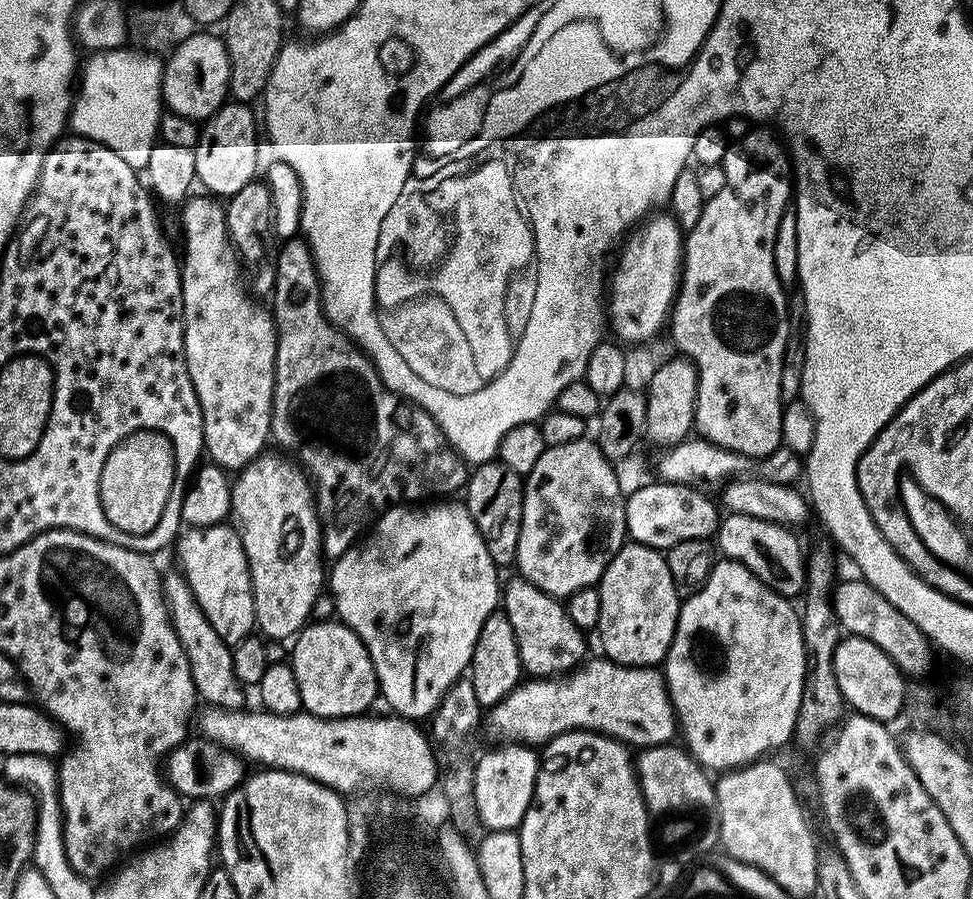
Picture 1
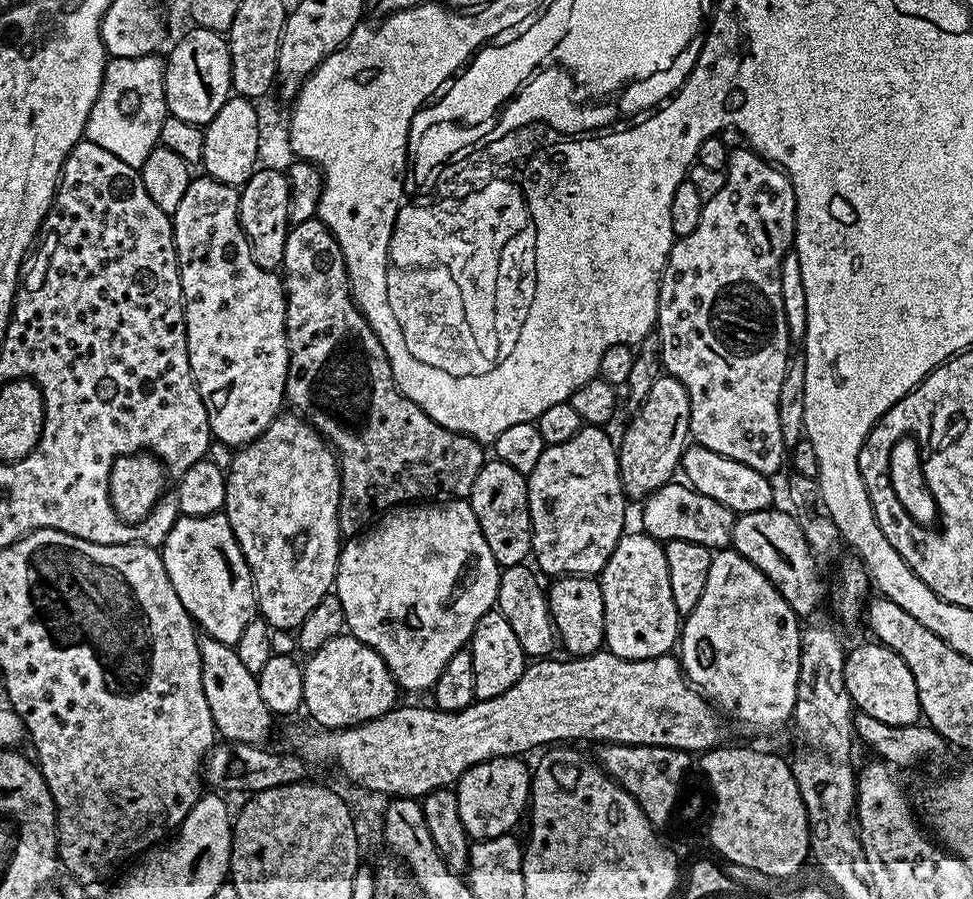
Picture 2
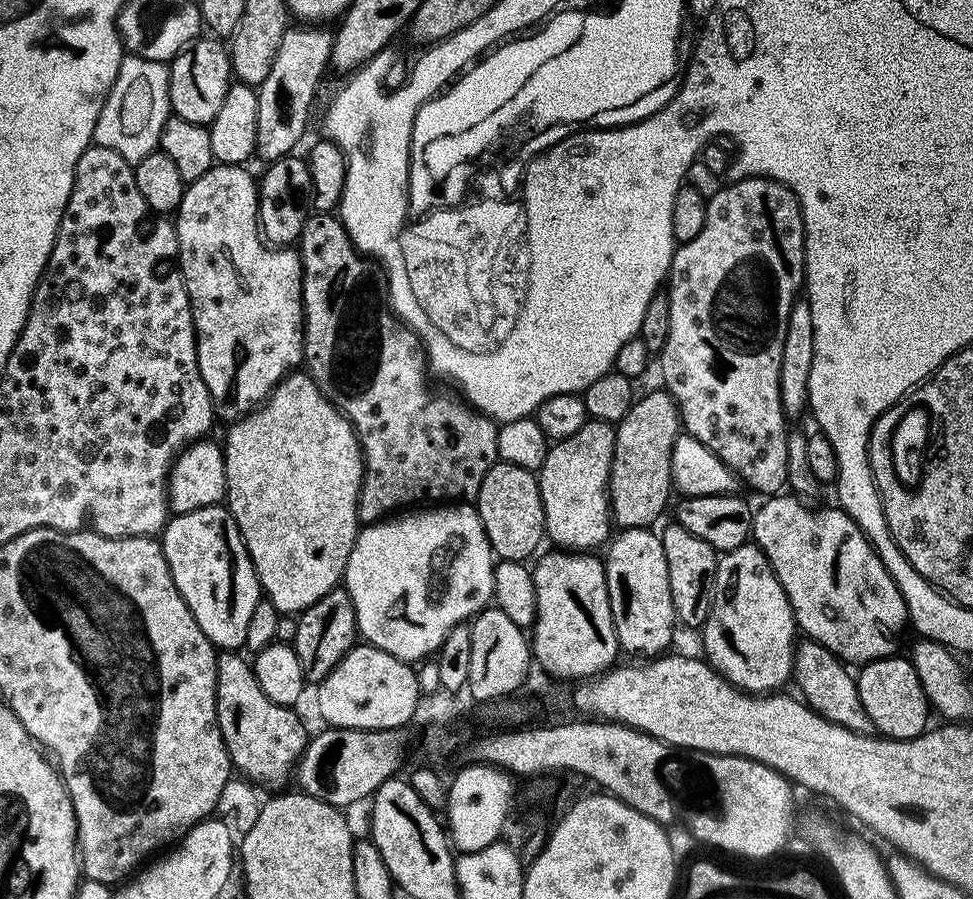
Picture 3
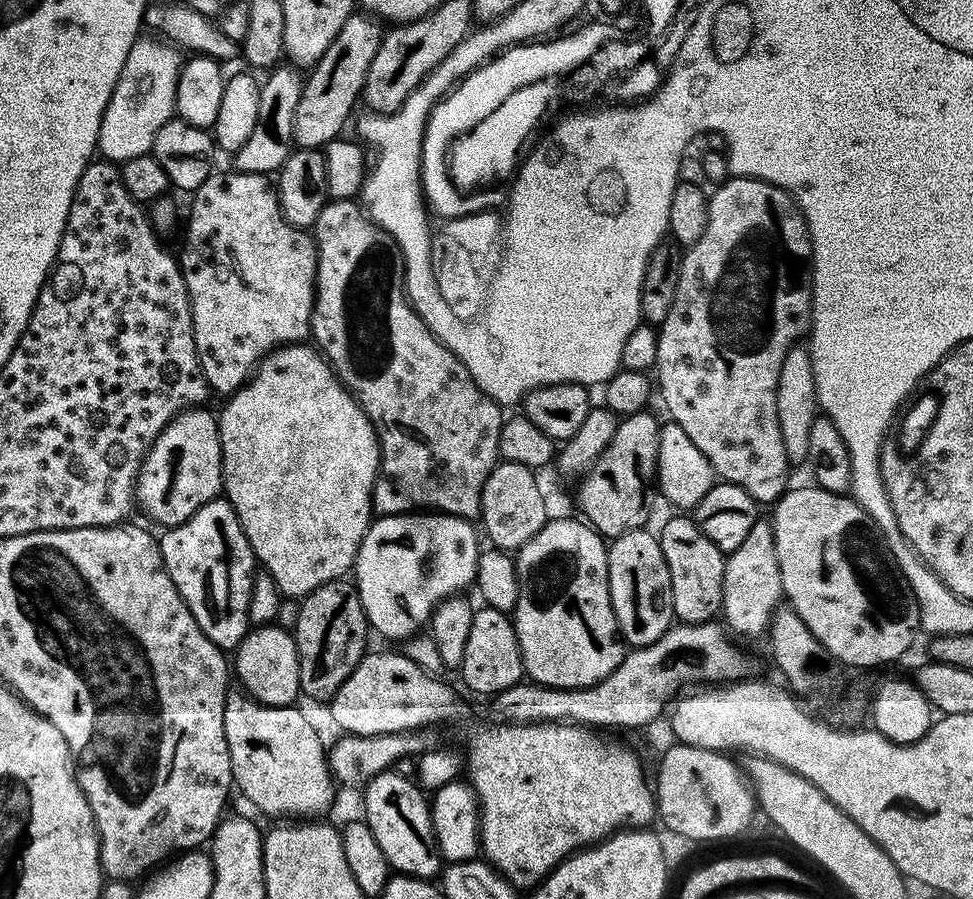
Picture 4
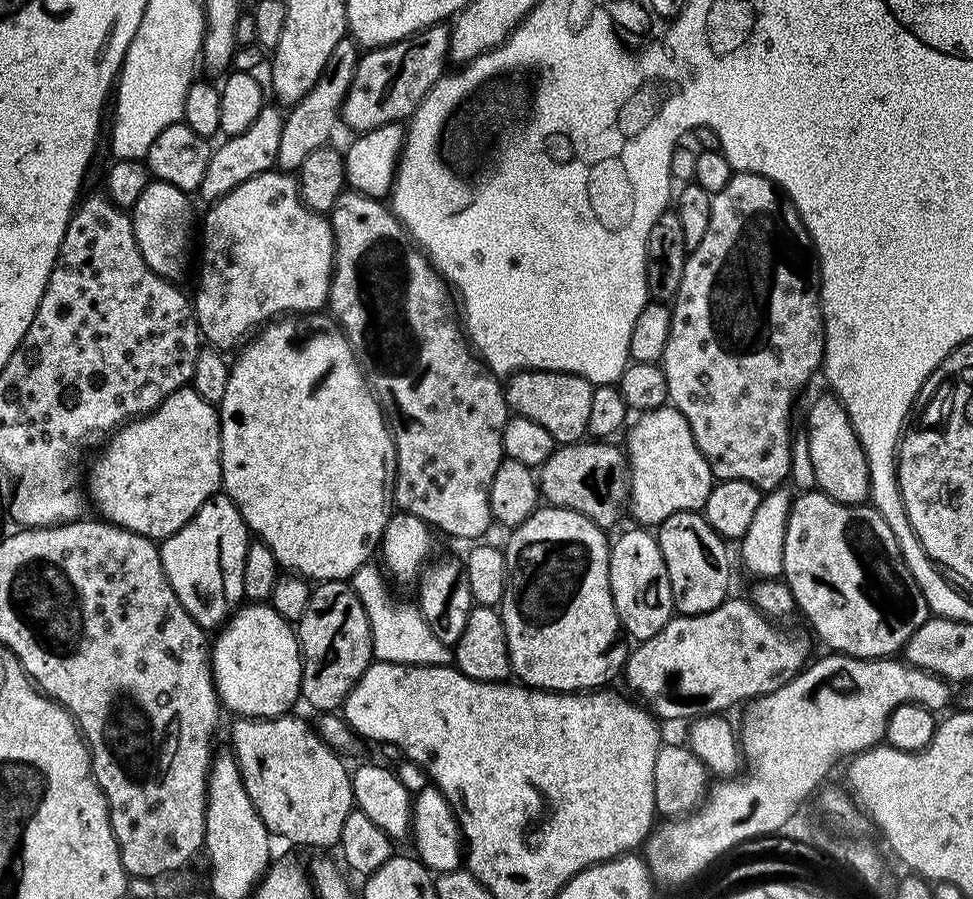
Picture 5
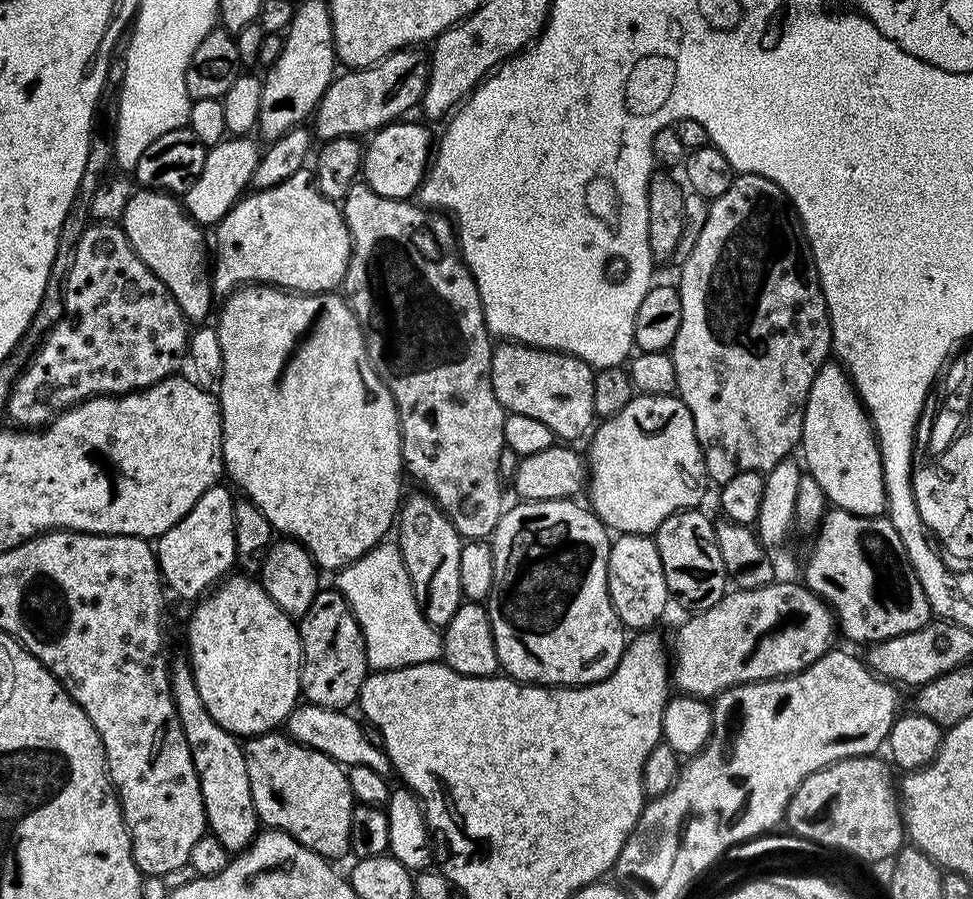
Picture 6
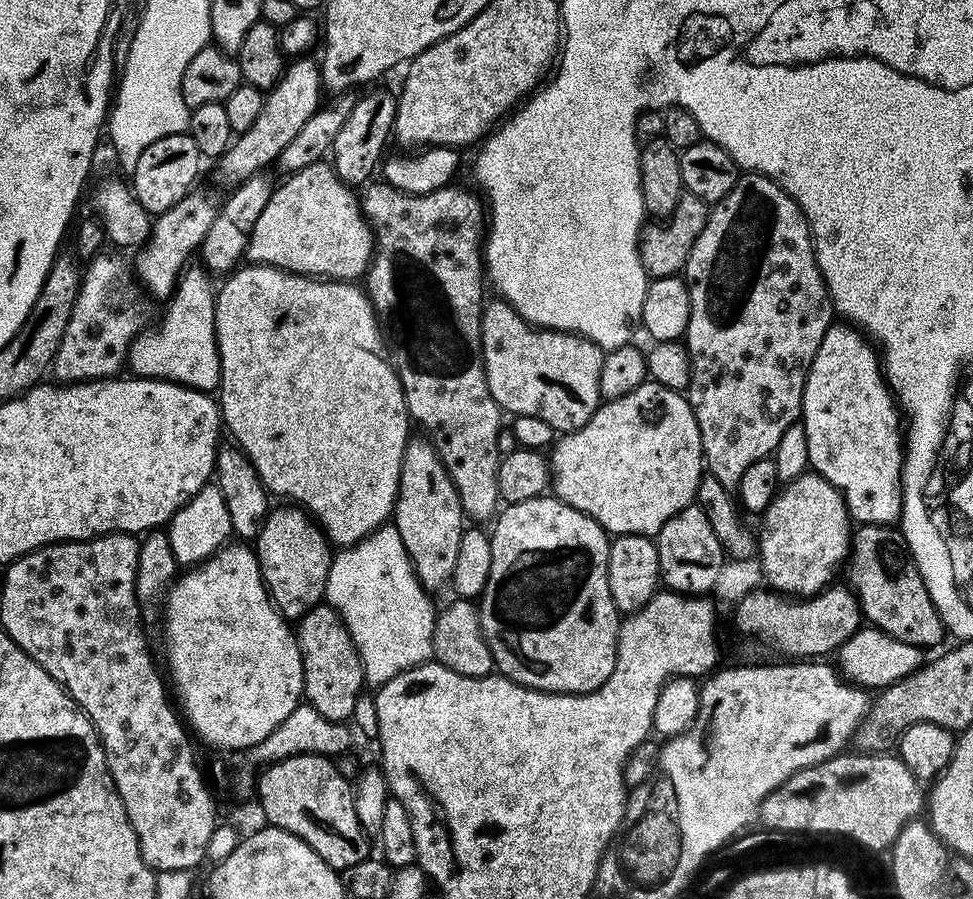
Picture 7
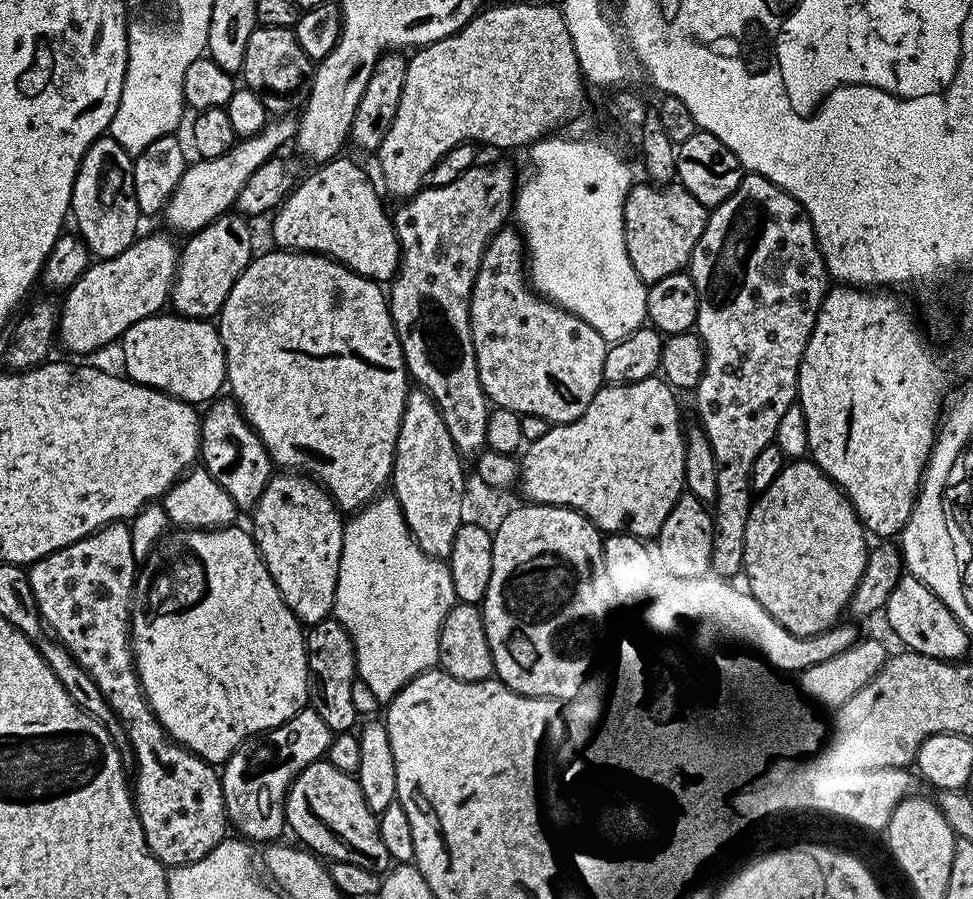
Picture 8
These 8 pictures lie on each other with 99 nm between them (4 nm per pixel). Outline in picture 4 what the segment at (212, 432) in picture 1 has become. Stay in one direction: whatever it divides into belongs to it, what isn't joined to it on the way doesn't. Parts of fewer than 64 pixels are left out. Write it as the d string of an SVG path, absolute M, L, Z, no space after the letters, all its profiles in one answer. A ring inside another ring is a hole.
M235 170L219 172L208 176L206 182L202 182L202 186L198 186L196 191L191 193L192 205L188 208L188 229L184 232L184 249L178 252L178 263L190 298L194 346L198 350L204 377L213 393L221 392L221 397L227 398L233 392L238 391L243 384L248 383L260 361L267 358L275 348L282 348L286 344L304 342L309 339L312 314L316 307L316 246L313 237L305 229L296 228L282 214L280 199L276 196L273 181L267 175Z

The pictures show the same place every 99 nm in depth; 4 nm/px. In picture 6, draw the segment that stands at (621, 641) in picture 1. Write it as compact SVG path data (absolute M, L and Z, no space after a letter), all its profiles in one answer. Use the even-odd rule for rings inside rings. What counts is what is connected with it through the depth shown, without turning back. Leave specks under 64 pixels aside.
M620 534L612 540L608 555L608 593L625 629L648 630L663 618L670 597L662 558L658 558L658 546L652 536Z

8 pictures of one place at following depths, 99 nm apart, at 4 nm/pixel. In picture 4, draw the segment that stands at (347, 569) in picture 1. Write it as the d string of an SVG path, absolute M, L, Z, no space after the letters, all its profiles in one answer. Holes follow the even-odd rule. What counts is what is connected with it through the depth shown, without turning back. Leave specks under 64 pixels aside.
M405 514L373 519L362 538L354 565L354 583L373 633L381 632L388 640L407 641L423 629L420 628L423 624L425 627L431 621L433 610L443 600L463 593L463 588L475 581L482 545L476 541L472 527L473 521L443 514Z

